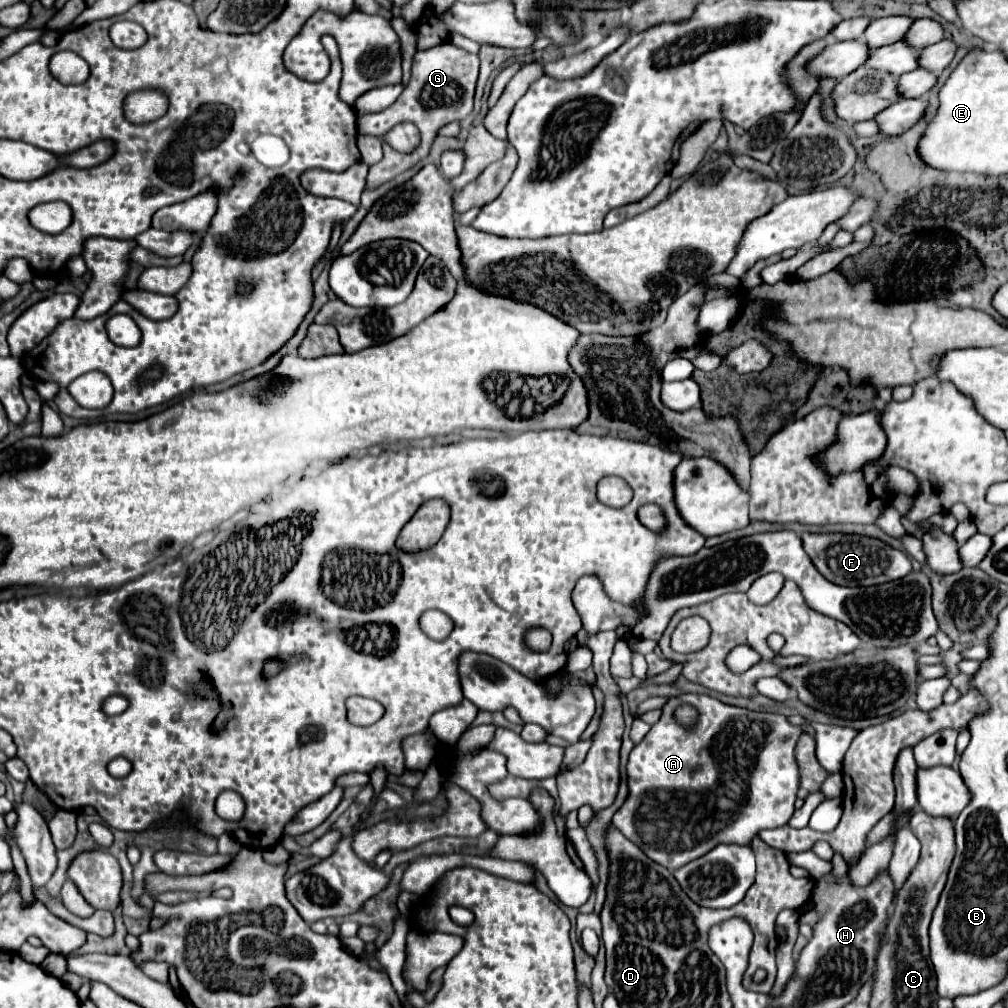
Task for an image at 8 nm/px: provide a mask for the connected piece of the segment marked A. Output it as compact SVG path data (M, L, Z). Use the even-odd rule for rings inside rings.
M684 693L670 697L662 707L660 721L652 725L650 733L630 753L630 795L616 811L612 823L668 871L680 869L720 843L750 845L762 829L788 825L794 813L800 785L794 745L800 733L802 727L788 723L784 715L730 707L710 695ZM682 703L694 705L700 713L696 727L690 731L674 721L674 709ZM738 717L742 717L742 725L732 727L730 721ZM724 733L728 733L728 739ZM732 737L742 737L742 783L738 791L730 787L732 783L724 783L724 771L716 755L718 743L724 741L726 745Z

